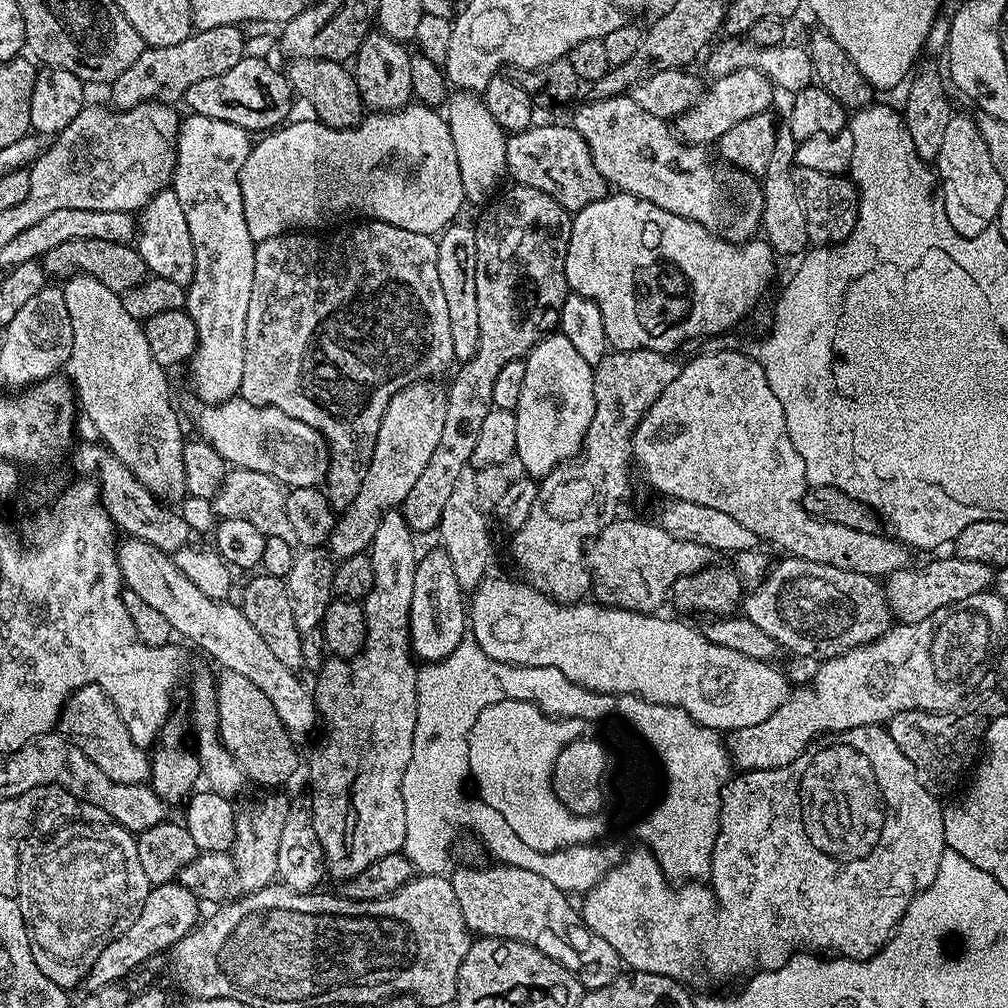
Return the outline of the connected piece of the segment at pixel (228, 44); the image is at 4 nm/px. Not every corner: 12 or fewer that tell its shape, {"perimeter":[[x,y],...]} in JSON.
{"perimeter":[[226,22],[145,47],[111,81],[111,107],[172,106],[244,60]]}

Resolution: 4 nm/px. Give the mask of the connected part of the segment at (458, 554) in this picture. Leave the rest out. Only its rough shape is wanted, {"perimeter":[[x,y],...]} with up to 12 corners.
{"perimeter":[[476,471],[454,482],[437,528],[458,584],[475,591],[492,542]]}

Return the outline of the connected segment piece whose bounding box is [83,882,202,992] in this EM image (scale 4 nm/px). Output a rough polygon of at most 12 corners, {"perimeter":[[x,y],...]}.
{"perimeter":[[178,882],[149,887],[138,918],[94,962],[83,987],[121,983],[201,919]]}

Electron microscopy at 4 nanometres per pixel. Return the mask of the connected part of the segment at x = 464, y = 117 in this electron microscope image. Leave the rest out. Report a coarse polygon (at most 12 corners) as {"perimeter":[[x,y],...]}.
{"perimeter":[[455,91],[446,119],[465,201],[507,175],[507,135],[483,99]]}

